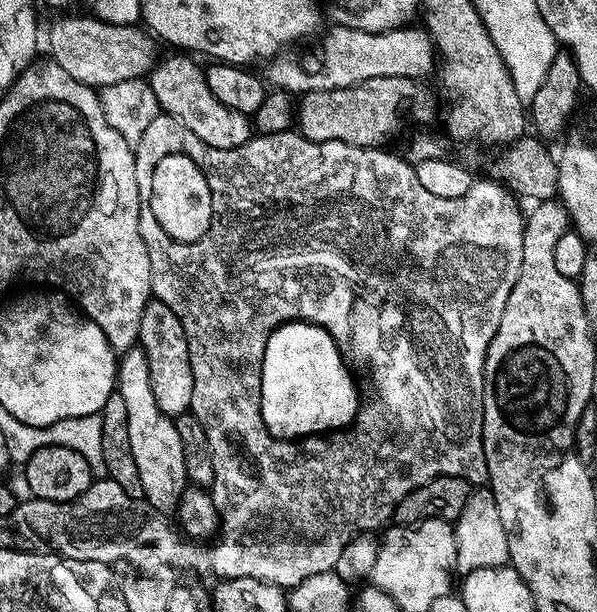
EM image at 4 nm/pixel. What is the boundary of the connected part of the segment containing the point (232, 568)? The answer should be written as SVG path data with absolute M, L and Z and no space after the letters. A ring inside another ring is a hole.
M162 115L151 119L151 124L147 126L147 131L143 131L143 135L135 142L135 179L141 188L142 198L149 198L151 195L151 179L152 172L155 171L156 164L159 163L164 156L169 156L172 153L179 153L184 150L192 154L193 157L201 157L201 163L208 172L208 177L211 178L214 189L216 189L216 202L213 209L217 212L217 217L211 217L213 229L207 229L209 237L201 237L195 239L194 242L177 242L169 237L167 231L159 225L157 221L152 219L142 220L141 234L143 241L147 247L147 251L151 255L151 267L153 268L153 297L158 301L167 303L167 307L171 307L171 311L175 311L175 315L179 315L179 323L183 323L183 331L187 335L187 343L189 344L189 358L191 359L191 375L193 376L193 390L191 391L190 410L195 415L195 419L199 419L199 423L203 423L203 431L207 435L207 443L209 444L209 454L211 455L211 463L215 467L215 479L211 486L211 496L213 503L221 514L221 524L219 526L219 538L221 542L218 545L209 547L199 543L195 543L193 539L182 537L182 534L171 527L168 517L162 510L156 509L144 498L138 498L127 495L123 491L123 487L115 483L114 480L108 477L101 477L94 480L91 487L84 492L81 498L75 501L60 502L49 501L49 509L45 509L45 517L41 517L41 537L49 537L49 541L45 541L45 551L59 554L62 557L75 559L76 561L103 562L112 564L113 561L121 561L127 559L129 561L136 557L137 560L143 561L147 557L147 549L149 549L149 557L153 561L152 564L160 565L166 568L171 568L175 571L197 571L199 573L214 573L214 578L224 579L227 577L250 577L256 581L268 581L271 585L280 585L282 587L292 587L298 585L303 579L307 579L311 575L319 575L320 573L331 573L336 570L337 560L343 547L347 547L347 543L356 533L366 531L377 531L382 528L392 518L393 508L398 505L411 491L415 491L415 487L419 487L423 483L427 483L436 477L461 477L463 480L470 483L485 483L489 480L489 472L487 471L486 453L483 451L483 421L484 421L484 365L487 359L488 347L491 345L492 339L495 338L495 333L499 330L499 321L503 316L504 304L507 303L511 289L515 286L515 281L520 275L520 264L523 260L523 235L526 218L523 216L523 211L517 206L518 198L512 192L506 191L497 181L492 179L477 179L467 191L467 195L462 197L440 197L439 195L431 195L431 191L427 191L427 187L423 187L423 183L419 183L419 175L416 168L406 161L404 156L396 157L393 153L388 153L390 150L385 147L375 149L364 149L358 145L348 145L347 143L339 143L338 141L312 141L306 137L302 137L300 132L290 131L288 133L262 133L250 137L247 143L243 143L234 149L220 149L219 147L211 147L207 143L203 143L203 139L199 139L199 135L195 135L191 131L187 131L187 127L183 127L183 123L179 123L179 119ZM288 321L308 321L311 325L324 325L327 332L332 335L333 340L337 342L338 349L354 366L358 365L361 369L366 369L369 372L369 377L373 380L373 398L369 402L362 404L357 410L357 417L352 425L340 430L322 433L320 435L310 435L296 440L281 440L273 437L265 430L265 425L259 425L261 417L261 364L263 363L263 351L267 347L267 339L272 335L273 330L285 325ZM229 365L245 365L245 369L249 369L249 365L253 365L253 373L245 373L245 377L241 377L241 373L237 373L237 369L233 369L233 373L225 373L225 369L229 369Z

